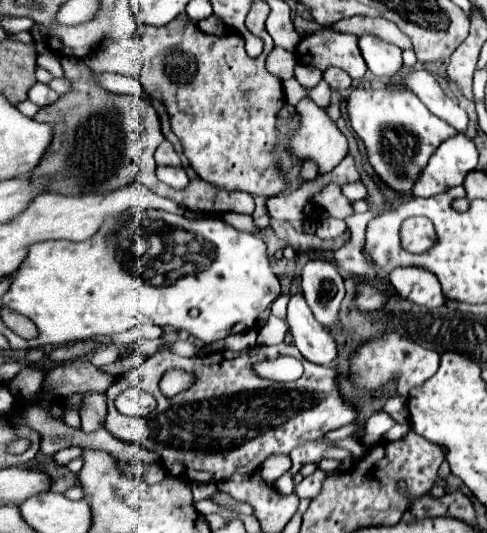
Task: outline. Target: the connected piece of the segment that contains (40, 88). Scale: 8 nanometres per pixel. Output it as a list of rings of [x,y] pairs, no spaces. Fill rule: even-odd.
[[[36,83],[32,89],[30,89],[30,93],[28,93],[28,99],[32,101],[32,103],[36,103],[38,107],[46,107],[46,105],[50,105],[50,103],[54,103],[54,101],[58,101],[58,93],[56,91],[52,91],[48,85],[44,85],[44,83]]]

